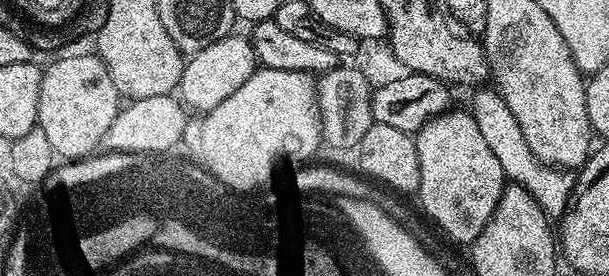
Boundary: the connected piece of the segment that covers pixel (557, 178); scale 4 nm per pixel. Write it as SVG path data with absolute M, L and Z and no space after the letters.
M490 90L488 91L481 91L474 97L471 114L474 121L477 122L479 133L483 135L483 141L487 141L487 149L491 149L491 153L495 155L495 161L499 161L502 175L506 180L525 189L533 200L544 209L546 215L550 217L564 215L565 208L568 207L573 193L574 176L565 169L549 169L545 171L546 175L540 175L537 171L516 171L517 155L513 150L519 147L520 129L499 97Z

